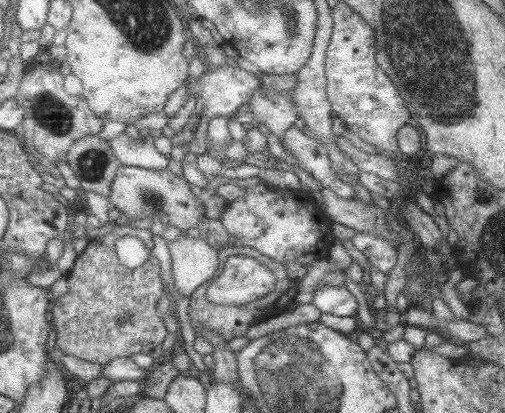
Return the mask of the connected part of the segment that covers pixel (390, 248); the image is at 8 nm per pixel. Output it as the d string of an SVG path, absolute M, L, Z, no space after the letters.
M355 233L351 239L355 249L359 250L365 258L386 275L396 264L396 245L389 241L384 241L381 237L376 237L371 233Z

